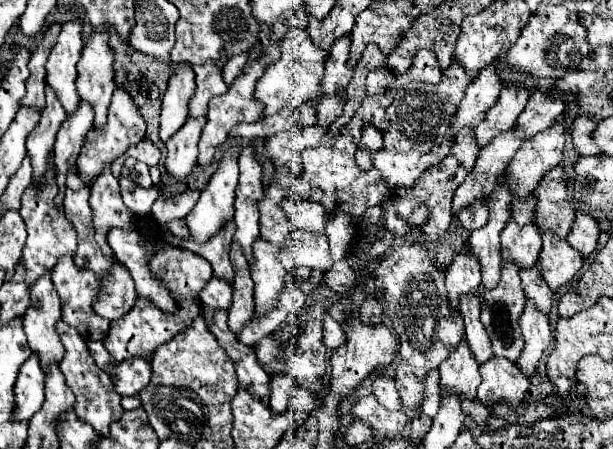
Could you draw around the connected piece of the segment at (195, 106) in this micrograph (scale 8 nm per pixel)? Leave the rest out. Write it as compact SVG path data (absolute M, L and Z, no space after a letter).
M204 62L194 66L196 84L194 98L190 98L190 116L204 116L208 114L208 100L212 96L220 96L228 90L228 84L222 80L222 68L214 66L214 62Z

